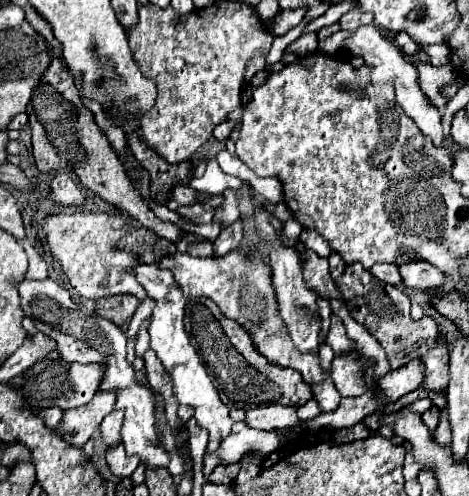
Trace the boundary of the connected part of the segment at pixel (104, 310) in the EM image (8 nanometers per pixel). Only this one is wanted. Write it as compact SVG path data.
M117 294L117 296L105 296L95 300L95 314L119 324L123 318L131 318L137 308L137 298L131 294Z

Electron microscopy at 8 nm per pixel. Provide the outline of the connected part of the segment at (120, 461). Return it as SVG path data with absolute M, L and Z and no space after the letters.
M117 446L117 448L113 450L113 454L109 452L109 454L107 454L107 460L109 460L109 464L113 462L111 470L113 470L113 474L119 476L119 478L129 478L129 476L133 474L133 470L139 466L139 462L135 462L135 458L131 458L131 456L125 454L123 446Z

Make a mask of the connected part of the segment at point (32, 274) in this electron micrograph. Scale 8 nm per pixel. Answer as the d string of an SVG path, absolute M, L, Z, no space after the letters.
M23 240L19 244L25 248L25 252L29 256L29 270L25 274L27 280L45 280L47 278L47 264L45 264L45 260L37 254L37 250L29 244L29 240Z

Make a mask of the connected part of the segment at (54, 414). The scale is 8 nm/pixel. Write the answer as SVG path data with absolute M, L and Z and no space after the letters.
M43 408L37 414L39 414L39 418L43 420L48 428L53 429L59 425L59 418L61 418L63 412L59 408Z

